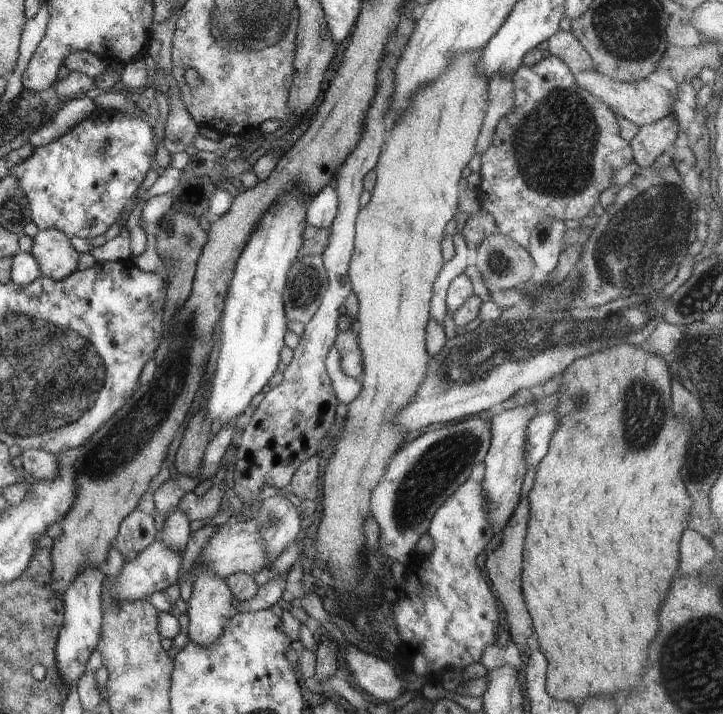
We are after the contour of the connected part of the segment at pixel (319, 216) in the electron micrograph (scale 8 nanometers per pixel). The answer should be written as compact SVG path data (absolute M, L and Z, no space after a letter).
M326 185L313 196L306 210L307 224L316 228L330 228L336 218L339 207L337 190Z

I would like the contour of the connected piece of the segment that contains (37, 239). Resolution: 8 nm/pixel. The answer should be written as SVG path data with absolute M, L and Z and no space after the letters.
M58 229L40 230L33 238L31 253L38 260L41 276L52 280L64 280L78 268L80 253L74 249L70 237Z

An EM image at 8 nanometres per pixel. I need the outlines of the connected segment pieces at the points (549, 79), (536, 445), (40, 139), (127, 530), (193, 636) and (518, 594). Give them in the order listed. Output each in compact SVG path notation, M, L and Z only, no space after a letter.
M547 54L538 64L522 64L512 75L514 102L510 112L496 124L492 144L480 153L482 182L477 196L482 210L490 212L500 233L511 236L527 248L531 230L544 218L583 220L593 214L599 196L612 184L614 172L633 161L630 140L620 136L622 127L615 119L612 108L600 98L580 88L576 76L563 60Z
M554 410L548 413L536 414L526 430L526 462L529 466L536 466L546 453L552 440L552 434L558 430L561 410Z
M79 95L64 102L54 116L39 125L30 136L32 146L44 146L52 140L56 140L59 136L70 132L75 124L84 120L86 116L90 116L93 111L98 111L98 107L94 105L93 97L89 95Z
M136 509L120 523L113 546L124 554L126 561L134 560L157 537L154 516Z
M208 568L198 570L198 572L194 574L194 584L192 584L190 600L188 600L189 640L201 646L214 644L214 642L222 636L228 620L236 613L232 604L233 597L230 587L227 585L226 578L216 576L216 574L214 574L212 570L208 570Z
M528 497L519 501L514 514L502 530L503 538L495 545L486 559L488 576L492 580L492 586L497 591L500 603L504 609L505 619L509 626L509 634L520 652L529 653L528 638L534 634L532 628L532 618L528 614L524 594L522 594L522 564L524 564L524 540L526 540L526 528L528 528L528 518L530 518L530 502Z

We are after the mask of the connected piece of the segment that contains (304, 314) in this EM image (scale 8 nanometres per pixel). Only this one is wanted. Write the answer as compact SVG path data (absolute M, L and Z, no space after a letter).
M321 255L297 258L287 274L284 296L284 312L287 322L306 324L314 318L329 280Z

